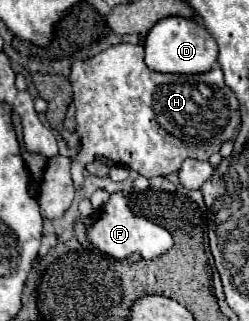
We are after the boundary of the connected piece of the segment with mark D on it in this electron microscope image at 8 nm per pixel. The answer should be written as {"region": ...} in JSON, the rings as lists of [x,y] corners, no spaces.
{"region":[[[166,17],[158,21],[146,37],[146,65],[158,73],[206,73],[214,67],[218,59],[218,45],[204,25],[194,19],[184,17]]]}

